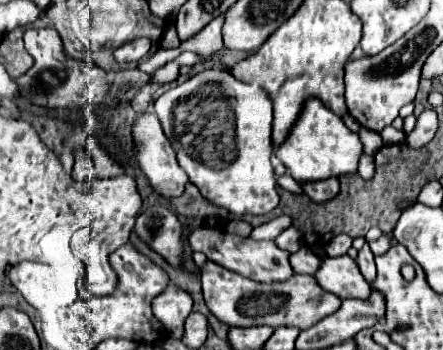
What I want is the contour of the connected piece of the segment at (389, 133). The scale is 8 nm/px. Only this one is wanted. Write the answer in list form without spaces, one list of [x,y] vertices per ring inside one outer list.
[[[385,127],[381,133],[381,139],[383,139],[383,145],[391,145],[391,143],[405,143],[405,131],[399,131],[395,127]]]

